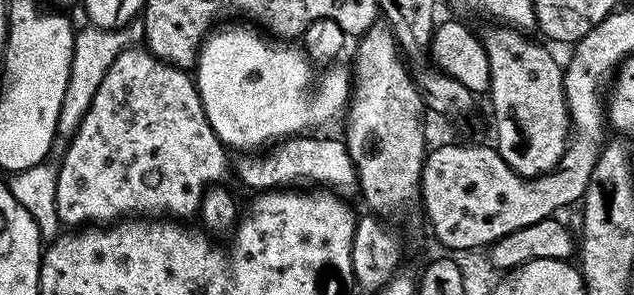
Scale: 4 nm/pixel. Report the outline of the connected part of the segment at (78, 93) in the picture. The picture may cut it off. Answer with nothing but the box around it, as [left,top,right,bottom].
[56,20,144,144]

